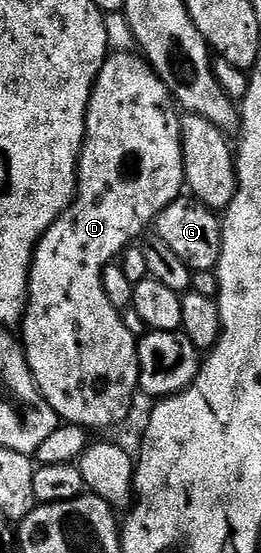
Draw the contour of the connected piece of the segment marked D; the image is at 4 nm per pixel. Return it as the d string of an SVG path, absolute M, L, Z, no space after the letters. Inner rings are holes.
M131 51L108 54L91 90L75 200L53 225L49 225L35 246L27 282L27 311L21 324L23 354L27 356L31 376L45 401L49 401L64 424L81 426L92 432L125 422L131 415L131 402L139 391L137 338L129 333L122 314L113 301L109 301L103 271L112 266L154 224L155 218L185 191L180 116L170 111L172 95L146 59L134 59L133 56Z

